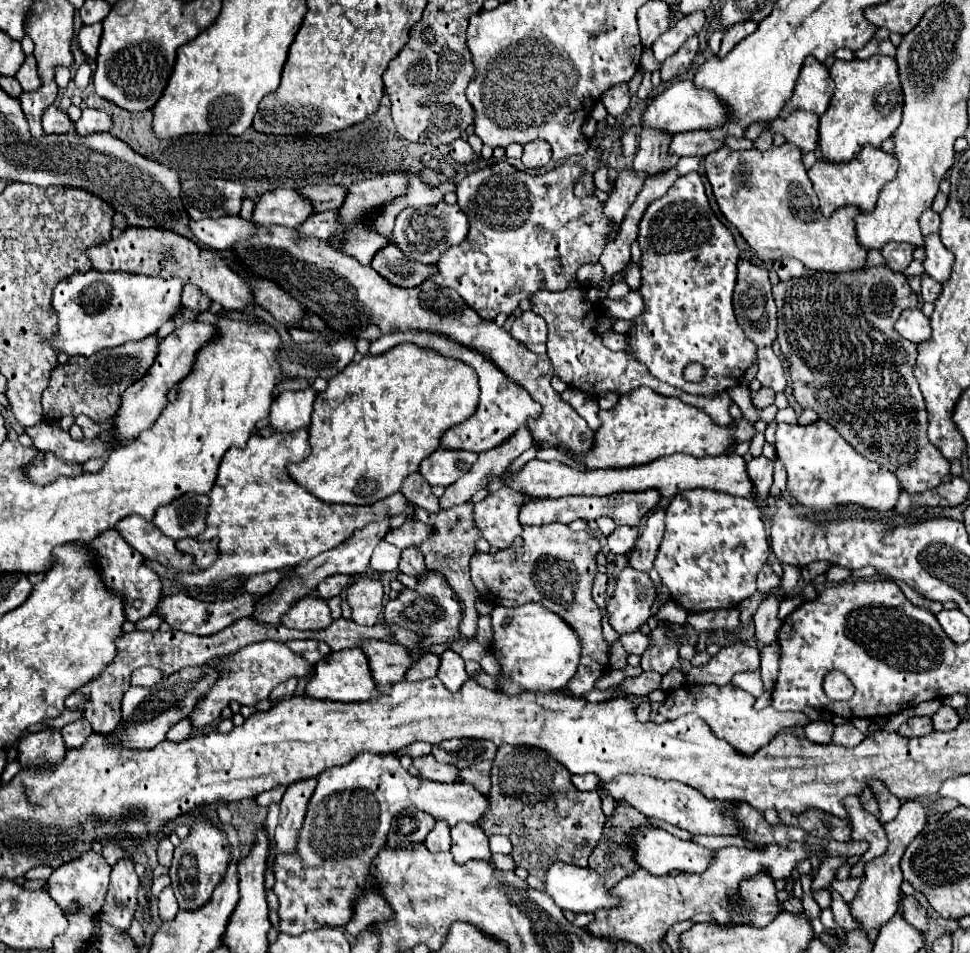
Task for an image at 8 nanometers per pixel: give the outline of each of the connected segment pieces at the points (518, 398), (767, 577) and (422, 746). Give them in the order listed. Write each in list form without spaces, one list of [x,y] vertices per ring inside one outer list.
[[[426,336],[424,348],[438,350],[446,358],[458,358],[458,360],[470,364],[476,370],[478,380],[480,380],[480,402],[478,402],[476,412],[462,424],[452,426],[450,430],[446,430],[442,434],[442,438],[440,438],[442,448],[458,448],[458,450],[470,450],[470,452],[484,452],[484,450],[496,448],[506,438],[510,438],[522,424],[526,424],[528,418],[536,418],[540,414],[540,404],[536,400],[532,400],[520,384],[508,380],[502,372],[498,372],[498,366],[494,362],[486,360],[484,356],[480,356],[478,352],[474,352],[462,344],[456,346],[456,342],[450,338],[442,336],[442,346],[438,346],[438,342],[440,340],[436,340],[434,336]]]
[[[764,565],[762,570],[758,572],[756,582],[758,582],[758,590],[760,590],[760,592],[768,592],[770,588],[780,586],[780,578],[772,572],[770,565]]]
[[[414,742],[414,744],[410,744],[410,746],[406,746],[406,748],[400,748],[398,752],[394,752],[398,758],[400,756],[404,756],[404,754],[416,754],[416,756],[422,756],[422,754],[428,754],[432,750],[432,746],[430,744],[426,744],[426,742]]]

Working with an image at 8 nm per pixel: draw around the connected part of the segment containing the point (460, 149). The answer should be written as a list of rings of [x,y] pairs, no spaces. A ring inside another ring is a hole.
[[[458,138],[458,140],[450,142],[450,158],[454,162],[466,162],[468,164],[468,162],[476,160],[476,154],[474,154],[474,150],[470,148],[470,144],[466,140]]]

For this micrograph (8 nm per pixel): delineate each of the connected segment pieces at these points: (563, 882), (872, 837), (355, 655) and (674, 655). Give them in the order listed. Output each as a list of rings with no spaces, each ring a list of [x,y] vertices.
[[[552,864],[544,880],[546,892],[552,900],[570,912],[598,912],[618,904],[604,888],[604,878],[590,868],[574,864]]]
[[[850,796],[844,800],[848,812],[850,812],[850,822],[852,822],[852,838],[854,840],[868,840],[870,848],[860,856],[856,864],[850,866],[850,878],[860,878],[864,874],[864,864],[870,862],[876,856],[882,856],[888,848],[888,838],[884,832],[884,826],[872,816],[868,810],[864,810],[860,798]]]
[[[350,648],[332,652],[326,660],[320,660],[314,668],[312,678],[306,684],[306,696],[318,700],[332,700],[332,702],[362,702],[378,696],[378,688],[370,676],[368,658],[362,648]]]
[[[658,620],[658,626],[650,632],[652,644],[642,654],[642,668],[666,674],[672,668],[680,668],[680,656],[678,656],[678,644],[666,636],[666,632],[674,632],[678,638],[686,636],[686,626],[672,624],[668,620]]]

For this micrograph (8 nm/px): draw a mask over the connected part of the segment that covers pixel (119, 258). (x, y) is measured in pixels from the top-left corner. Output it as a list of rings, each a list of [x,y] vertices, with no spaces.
[[[130,226],[120,238],[112,238],[104,244],[92,246],[90,250],[86,250],[86,254],[98,272],[122,270],[130,274],[144,274],[144,276],[158,276],[158,278],[180,278],[184,284],[198,286],[212,302],[218,302],[224,310],[240,312],[248,302],[252,302],[252,290],[248,282],[242,280],[236,272],[232,272],[222,258],[162,228]]]

